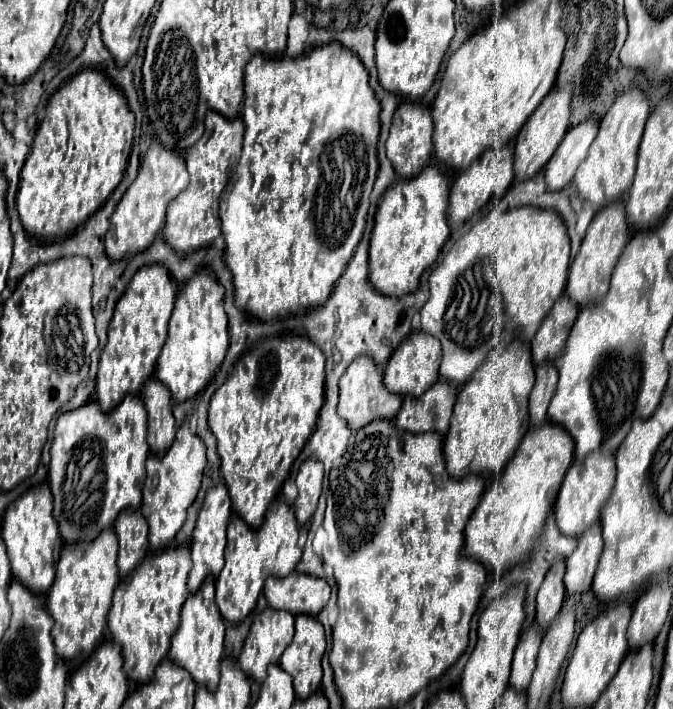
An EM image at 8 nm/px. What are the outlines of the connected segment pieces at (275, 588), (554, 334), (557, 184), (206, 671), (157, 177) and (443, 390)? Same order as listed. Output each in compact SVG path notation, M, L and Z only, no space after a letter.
M292 571L288 577L268 577L264 593L272 609L284 609L292 615L318 615L330 599L330 585L322 577Z
M562 295L550 313L544 317L538 333L532 339L532 361L534 365L554 361L562 351L568 339L568 333L576 321L578 305Z
M586 119L568 129L552 159L546 163L546 185L550 191L562 191L574 177L578 165L586 159L586 153L598 135L598 121Z
M206 577L196 593L190 593L182 605L180 627L176 629L170 645L168 657L182 665L196 683L206 685L210 691L216 689L220 681L220 661L224 655L224 619L214 603L214 577Z
M154 139L146 155L142 157L138 177L128 187L128 191L124 193L124 197L120 199L120 203L116 205L110 217L110 229L106 231L106 237L104 237L108 259L118 261L124 255L134 255L150 247L160 227L164 225L166 205L186 187L188 187L188 171L186 171L184 159L172 149L166 149L158 139Z
M436 381L422 397L404 397L402 409L394 419L394 425L410 433L436 431L446 435L452 409L456 401L456 391L448 381Z

